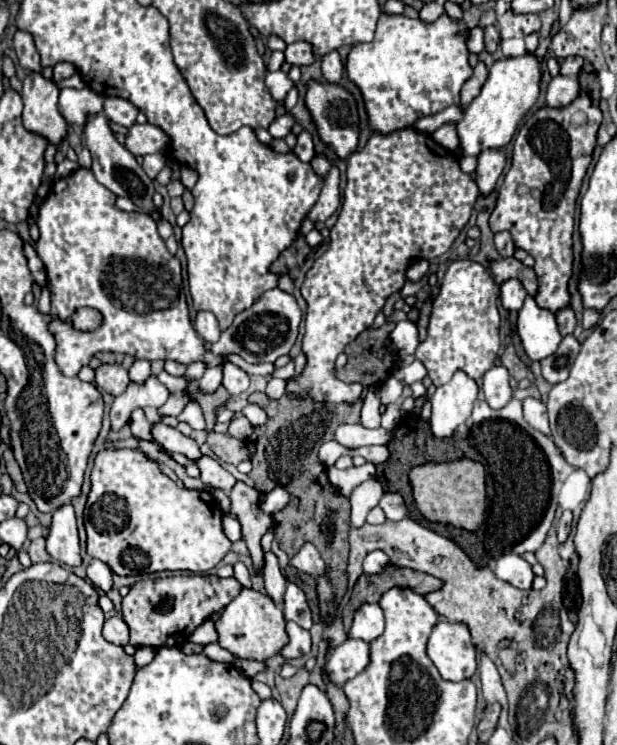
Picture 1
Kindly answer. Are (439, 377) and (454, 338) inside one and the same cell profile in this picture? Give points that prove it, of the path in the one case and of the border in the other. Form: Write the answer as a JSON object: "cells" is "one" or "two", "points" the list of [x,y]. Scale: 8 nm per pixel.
{"cells":"one","points":[[456,362]]}

